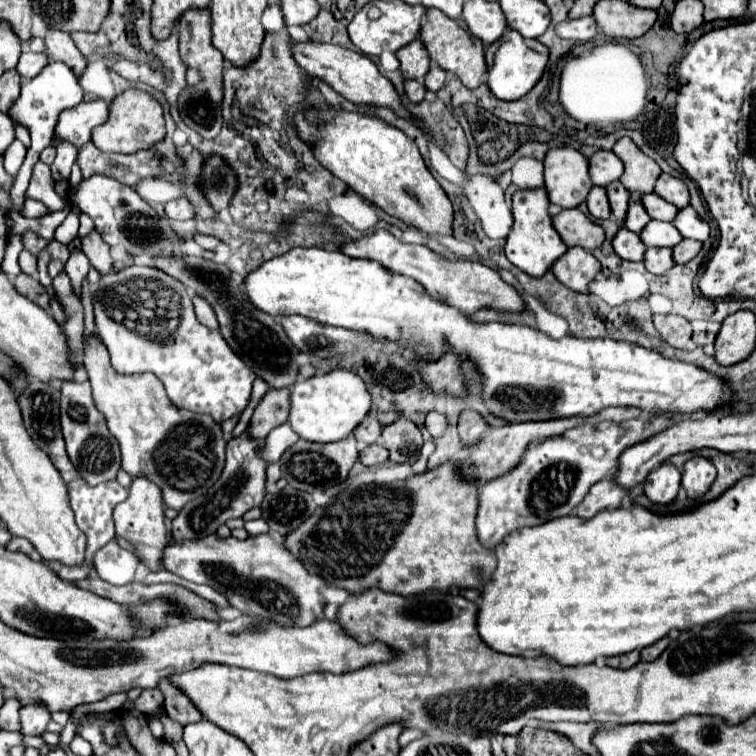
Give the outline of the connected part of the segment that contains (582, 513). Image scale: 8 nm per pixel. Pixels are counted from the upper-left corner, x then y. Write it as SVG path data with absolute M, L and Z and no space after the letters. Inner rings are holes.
M600 480L588 490L584 500L576 506L576 516L588 520L604 508L618 508L624 494L626 494L626 490L622 490L616 482Z

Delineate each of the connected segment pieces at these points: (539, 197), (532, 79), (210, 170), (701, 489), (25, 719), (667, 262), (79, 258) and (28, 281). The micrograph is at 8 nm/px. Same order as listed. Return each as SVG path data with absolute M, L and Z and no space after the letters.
M544 186L534 190L516 190L512 196L512 212L514 224L506 238L506 256L508 260L518 266L522 272L530 276L542 276L556 258L560 258L568 246L560 240L558 232L552 226L552 216L548 214L548 192Z
M506 30L500 40L486 48L486 64L490 92L500 100L518 100L520 96L528 94L542 78L548 64L548 48L538 40L520 36L516 30Z
M210 156L204 166L202 188L216 212L220 212L222 208L228 208L236 186L238 186L236 176L228 168L228 164L220 156Z
M694 456L684 464L682 472L682 486L686 488L690 498L702 496L716 478L716 468L710 460L702 456Z
M28 704L20 708L20 732L30 736L40 736L50 722L50 712L44 704Z
M648 248L644 254L646 270L652 274L664 274L674 266L672 250L670 248Z
M73 251L65 264L65 271L68 274L74 292L81 299L82 281L90 269L88 258L82 251Z
M18 274L18 278L14 280L14 286L16 286L16 290L18 290L22 296L26 296L28 300L32 300L32 302L38 304L40 308L44 308L44 310L50 308L52 296L50 296L50 294L46 292L46 288L44 288L38 280L34 280L32 276L28 276L28 274Z

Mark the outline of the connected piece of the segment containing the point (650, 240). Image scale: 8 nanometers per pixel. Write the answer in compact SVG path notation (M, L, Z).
M658 220L648 222L644 226L644 230L640 232L640 238L646 246L670 246L670 248L674 248L678 242L682 242L682 236L674 224L658 222Z

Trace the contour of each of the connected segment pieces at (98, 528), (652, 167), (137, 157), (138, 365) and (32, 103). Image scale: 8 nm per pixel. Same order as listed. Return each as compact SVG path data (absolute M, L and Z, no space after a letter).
M76 478L72 482L68 482L68 492L70 492L70 506L74 510L75 521L82 530L86 532L86 538L88 538L88 548L86 548L86 562L82 566L62 566L62 564L56 564L56 562L50 562L48 566L54 568L58 572L58 576L62 576L64 580L68 582L78 582L78 580L84 580L90 576L92 572L92 558L96 554L96 550L100 550L104 544L108 544L116 534L114 534L114 522L112 522L112 510L118 502L126 500L128 498L128 490L122 488L116 480L110 480L110 482L104 482L104 484L98 484L98 486L88 486L82 478Z
M628 136L614 144L614 154L624 162L624 174L620 182L626 186L626 190L638 190L642 194L654 192L654 184L662 170L650 156L646 156Z
M92 140L84 144L78 152L76 160L82 168L82 178L102 174L108 178L116 178L128 186L136 186L144 178L162 176L164 170L164 156L156 150L140 150L136 154L108 154L100 152Z
M190 298L182 302L182 320L176 332L166 340L158 342L158 338L142 336L134 330L128 330L124 324L114 322L100 300L94 300L96 314L96 334L106 344L112 366L120 374L136 374L136 372L152 372L156 374L168 398L176 408L186 408L200 414L210 414L216 422L224 422L226 418L244 410L250 400L250 390L256 374L228 348L226 340L218 330L208 330L202 326L190 304Z
M52 62L48 64L38 76L34 76L32 80L26 80L22 84L22 94L20 98L14 102L14 106L10 108L10 118L18 120L20 124L28 126L30 130L30 136L32 136L32 146L26 154L26 160L16 176L16 182L10 190L10 198L14 202L14 210L18 210L22 204L24 204L24 192L28 188L28 180L32 176L32 168L34 164L38 162L38 156L40 152L52 144L52 134L54 134L54 126L58 122L58 114L64 110L64 108L72 108L76 104L80 104L84 98L84 90L80 88L80 82L78 78L74 76L74 72L64 64L64 62Z

